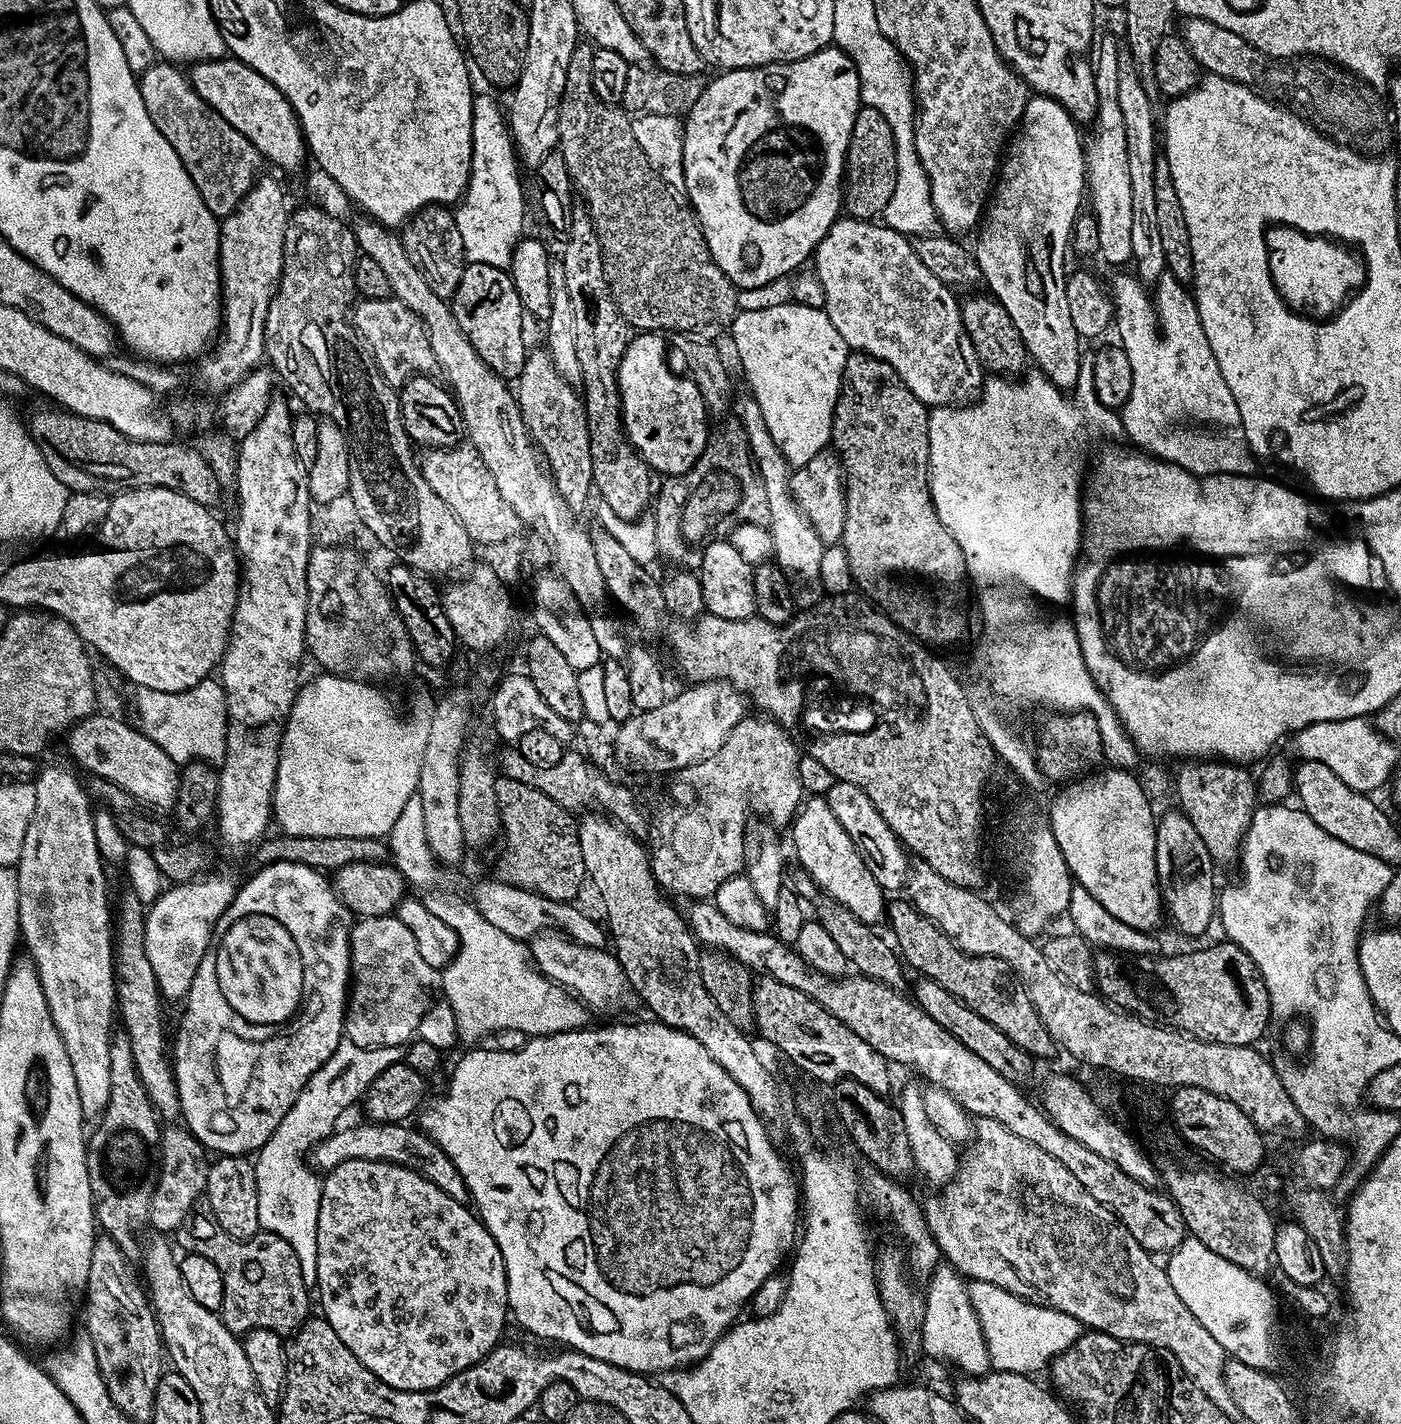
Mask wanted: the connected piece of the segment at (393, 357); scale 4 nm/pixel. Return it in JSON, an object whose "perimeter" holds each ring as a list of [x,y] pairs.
{"perimeter":[[[361,299],[354,308],[354,323],[360,339],[376,362],[389,384],[403,386],[421,374],[437,371],[436,358],[431,350],[424,322],[418,314],[410,310],[402,301]]]}

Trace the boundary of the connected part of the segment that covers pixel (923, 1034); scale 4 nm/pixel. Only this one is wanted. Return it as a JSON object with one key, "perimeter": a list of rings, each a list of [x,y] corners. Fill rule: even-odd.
{"perimeter":[[[696,902],[689,908],[692,909],[686,912],[687,922],[705,949],[728,953],[753,973],[767,974],[783,985],[808,995],[854,1034],[858,1034],[863,1042],[868,1042],[888,1062],[896,1066],[906,1064],[920,1071],[933,1089],[952,1095],[972,1118],[994,1119],[1023,1141],[1038,1146],[1043,1153],[1062,1162],[1093,1198],[1117,1216],[1148,1253],[1171,1254],[1183,1246],[1186,1239],[1184,1215],[1170,1196],[1139,1184],[1113,1162],[1106,1161],[1063,1133],[1039,1105],[1031,1104],[1020,1093],[1023,1091],[1017,1085],[1011,1084],[982,1058],[971,1053],[958,1038],[943,1029],[934,1018],[928,1017],[909,997],[908,1001],[903,991],[896,991],[890,985],[859,974],[837,978],[815,972],[793,945],[784,944],[776,935],[768,932],[751,932],[734,926],[734,922],[728,921],[715,903]]]}

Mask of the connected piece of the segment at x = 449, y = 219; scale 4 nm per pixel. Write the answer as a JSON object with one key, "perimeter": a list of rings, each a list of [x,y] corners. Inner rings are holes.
{"perimeter":[[[448,206],[423,208],[404,225],[402,235],[402,251],[419,270],[426,285],[443,302],[453,301],[469,266],[466,244],[456,221],[456,212]]]}

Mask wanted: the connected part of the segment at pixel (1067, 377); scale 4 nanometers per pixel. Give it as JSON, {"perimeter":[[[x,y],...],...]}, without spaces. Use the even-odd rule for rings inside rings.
{"perimeter":[[[1037,95],[1029,99],[1022,127],[1015,137],[1016,145],[1014,140],[998,173],[990,207],[979,229],[980,241],[974,247],[976,261],[984,275],[983,283],[988,284],[987,291],[1010,314],[1035,367],[1061,390],[1069,390],[1076,384],[1082,347],[1078,330],[1074,330],[1074,321],[1070,318],[1070,268],[1067,268],[1068,248],[1070,252],[1070,241],[1082,216],[1080,207],[1086,204],[1086,185],[1089,183],[1086,144],[1084,140],[1080,141],[1079,131],[1076,121],[1057,100]]]}

